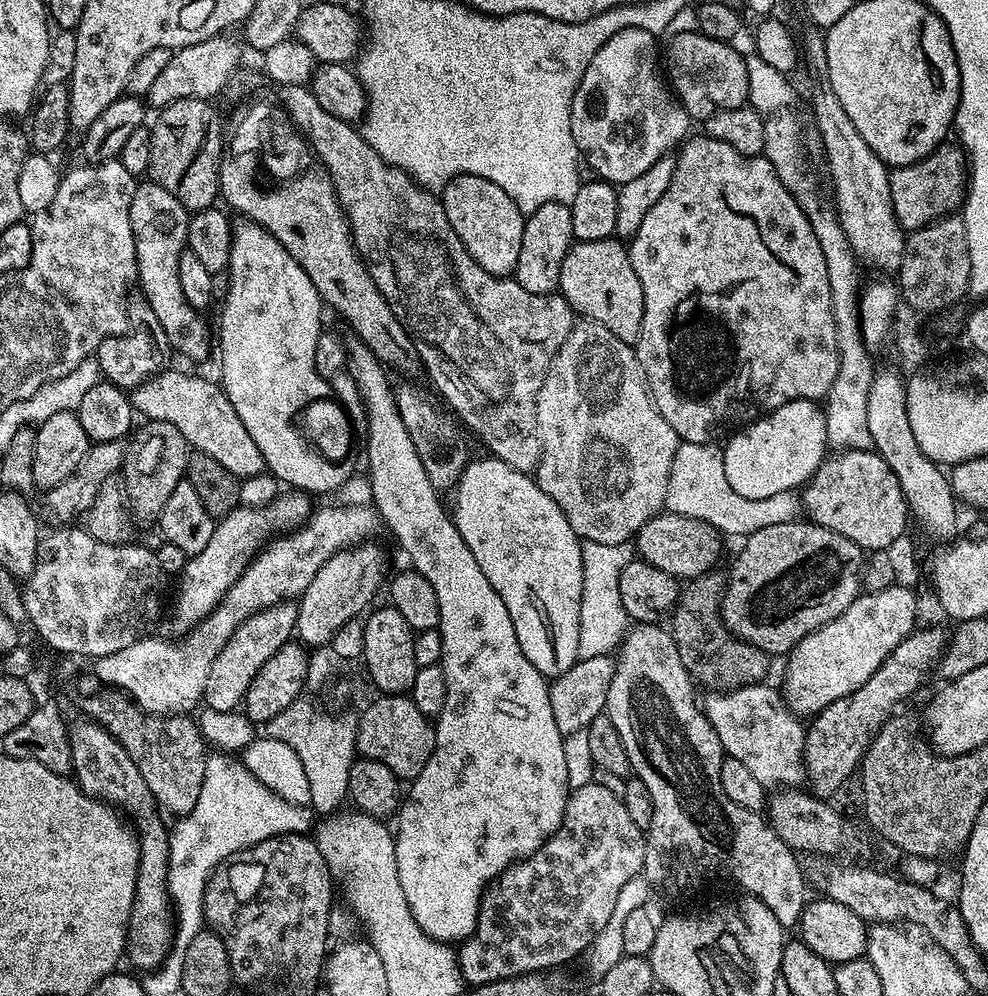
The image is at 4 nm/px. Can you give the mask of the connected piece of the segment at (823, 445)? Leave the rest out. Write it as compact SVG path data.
M795 400L778 406L774 411L761 415L760 419L741 427L735 434L727 437L723 445L726 481L734 491L746 499L766 499L781 492L791 492L808 483L818 466L826 459L829 451L824 409L814 400Z

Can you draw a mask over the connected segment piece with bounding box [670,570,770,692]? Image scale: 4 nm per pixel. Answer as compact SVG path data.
M720 570L687 581L683 585L680 601L670 613L670 631L678 646L678 654L697 685L705 684L705 689L718 692L733 692L736 688L761 683L768 672L770 656L758 646L737 638L724 625L720 603L724 597L725 583L725 573L720 573Z

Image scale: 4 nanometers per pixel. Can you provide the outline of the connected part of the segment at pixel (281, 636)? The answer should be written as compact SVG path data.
M281 602L272 608L254 614L222 646L218 658L214 658L214 666L210 666L210 678L206 678L203 703L214 710L237 711L243 705L246 690L250 690L250 682L254 682L254 674L282 650L282 646L293 639L296 631L296 604Z

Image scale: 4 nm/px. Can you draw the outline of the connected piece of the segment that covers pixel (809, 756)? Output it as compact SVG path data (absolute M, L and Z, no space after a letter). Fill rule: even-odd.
M917 627L916 631L908 635L901 644L894 646L894 650L886 658L886 662L882 662L882 666L878 666L876 673L865 684L858 686L858 690L854 690L854 694L846 694L846 698L838 698L838 702L830 702L830 706L826 706L822 711L816 713L804 733L804 770L807 787L813 796L832 798L832 795L851 776L853 779L854 773L859 769L860 759L863 758L865 749L876 737L880 727L887 720L892 719L894 713L899 709L896 707L903 700L910 699L923 686L924 679L931 672L933 675L934 669L939 665L940 658L944 654L944 649L948 647L949 643L949 633L944 633L942 629Z

